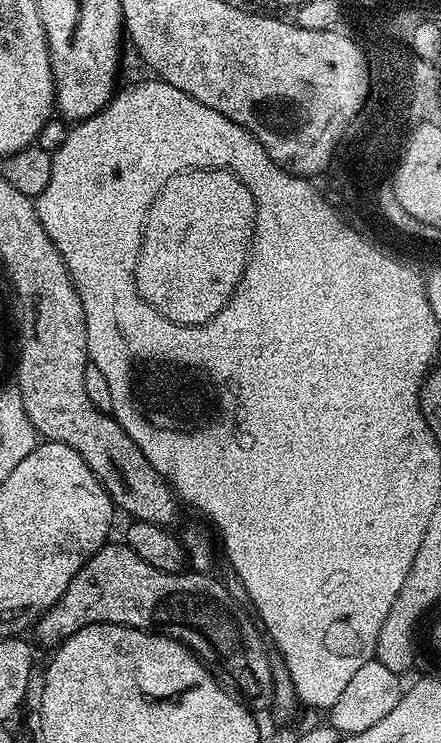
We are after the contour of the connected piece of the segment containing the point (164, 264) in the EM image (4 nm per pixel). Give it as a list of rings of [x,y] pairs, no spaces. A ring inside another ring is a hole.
[[[188,168],[174,174],[154,198],[144,223],[140,257],[136,263],[138,294],[158,314],[175,324],[205,324],[226,306],[234,294],[232,286],[240,275],[244,258],[256,233],[256,203],[250,190],[227,168]]]

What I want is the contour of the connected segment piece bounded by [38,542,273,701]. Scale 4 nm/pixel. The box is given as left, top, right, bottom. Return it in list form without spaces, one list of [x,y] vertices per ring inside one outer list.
[[[109,542],[85,562],[82,570],[74,574],[70,586],[66,586],[66,594],[62,594],[60,601],[40,617],[40,640],[44,644],[59,646],[87,624],[121,624],[127,628],[140,628],[144,632],[159,632],[161,636],[169,636],[179,644],[186,645],[208,667],[208,671],[233,693],[249,701],[260,700],[263,696],[264,699],[271,697],[273,657],[268,656],[264,649],[265,637],[250,612],[234,602],[223,583],[214,577],[191,570],[154,570],[154,566],[150,566],[150,562],[142,562],[142,558],[138,558],[138,554],[134,554],[127,543]]]

